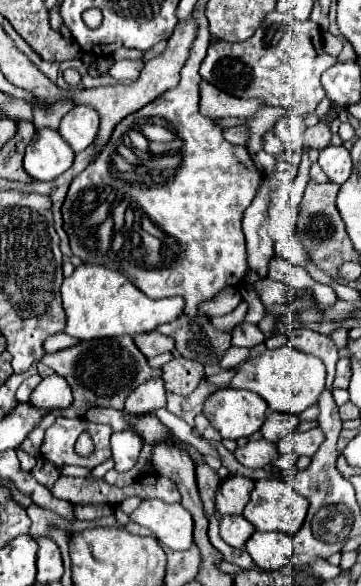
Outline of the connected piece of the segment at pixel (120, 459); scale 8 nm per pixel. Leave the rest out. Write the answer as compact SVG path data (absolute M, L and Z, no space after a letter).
M115 432L111 436L111 448L113 448L113 458L115 458L115 470L127 472L137 464L143 442L139 434L135 432Z

